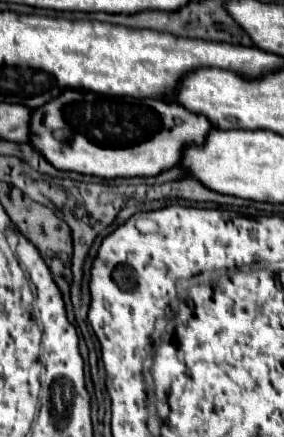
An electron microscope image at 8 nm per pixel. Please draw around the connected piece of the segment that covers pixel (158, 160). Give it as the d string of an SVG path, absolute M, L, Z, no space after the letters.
M67 89L59 97L47 101L47 105L41 105L31 113L29 143L45 157L47 163L51 163L55 169L61 171L97 175L105 179L149 177L179 165L183 145L201 143L207 135L207 129L211 129L211 125L203 115L193 115L177 103L167 103L159 99L111 97L111 95Z

